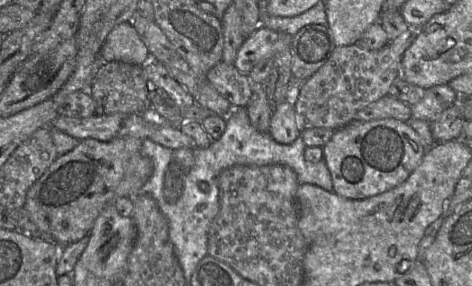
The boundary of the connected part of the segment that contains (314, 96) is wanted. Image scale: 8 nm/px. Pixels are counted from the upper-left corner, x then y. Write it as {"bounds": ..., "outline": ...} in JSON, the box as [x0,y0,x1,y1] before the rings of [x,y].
{"bounds":[294,27,420,130],"outline":[[[409,27],[380,50],[367,50],[357,44],[336,46],[328,61],[301,84],[294,104],[298,127],[338,130],[351,123],[355,115],[389,94],[393,82],[401,77],[401,60],[420,28]]]}

